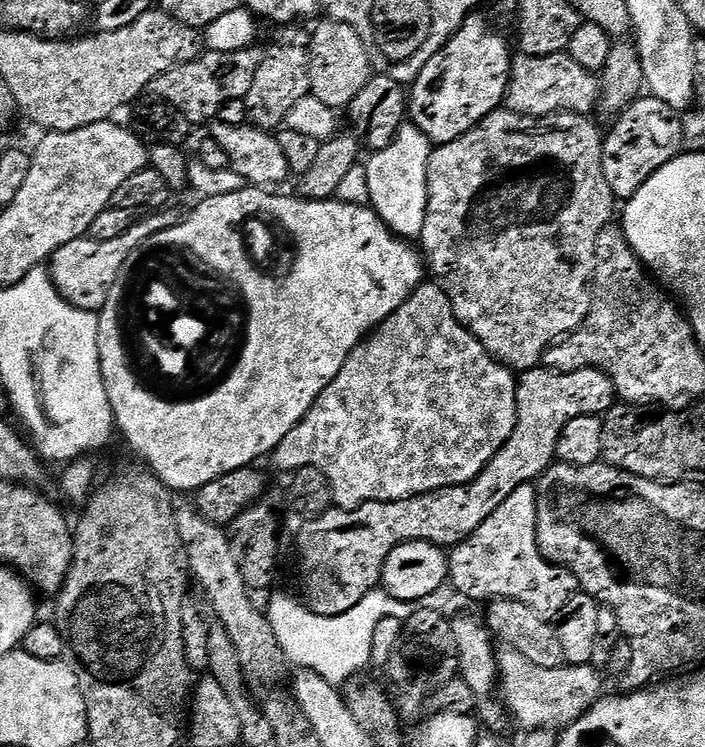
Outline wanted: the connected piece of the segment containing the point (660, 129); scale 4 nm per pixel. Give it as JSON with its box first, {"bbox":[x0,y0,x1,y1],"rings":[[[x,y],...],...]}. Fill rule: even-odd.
{"bbox":[601,94,682,202],"rings":[[[651,94],[637,98],[613,124],[602,140],[601,166],[613,196],[627,202],[659,168],[681,155],[682,126],[678,112]]]}

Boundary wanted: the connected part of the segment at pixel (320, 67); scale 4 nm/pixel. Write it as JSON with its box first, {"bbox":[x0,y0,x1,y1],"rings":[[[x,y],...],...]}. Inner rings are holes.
{"bbox":[308,18,374,110],"rings":[[[324,18],[324,21],[310,32],[308,73],[312,83],[311,95],[337,110],[347,109],[352,99],[374,75],[372,64],[368,61],[368,52],[364,49],[364,40],[352,26],[343,20]]]}

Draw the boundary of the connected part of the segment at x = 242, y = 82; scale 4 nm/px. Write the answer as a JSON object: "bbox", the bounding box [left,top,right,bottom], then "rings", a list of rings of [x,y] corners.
{"bbox":[150,46,265,126],"rings":[[[260,46],[234,50],[233,52],[205,51],[199,58],[175,64],[166,74],[158,74],[154,78],[150,92],[157,101],[174,106],[193,126],[207,125],[219,117],[222,106],[226,102],[243,100],[250,86],[254,86],[254,74],[258,74],[258,66],[262,66],[265,49]]]}

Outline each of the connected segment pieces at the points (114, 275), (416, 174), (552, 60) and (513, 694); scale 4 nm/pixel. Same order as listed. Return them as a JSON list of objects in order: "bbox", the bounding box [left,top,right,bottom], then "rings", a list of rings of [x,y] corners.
[{"bbox":[50,208,181,313],"rings":[[[168,208],[165,212],[156,212],[153,216],[146,217],[145,220],[144,217],[137,219],[136,224],[130,226],[130,230],[126,230],[126,234],[113,238],[110,242],[98,242],[87,238],[66,242],[66,246],[58,249],[50,261],[52,285],[59,290],[60,297],[75,308],[99,313],[100,309],[106,306],[110,290],[117,287],[126,265],[135,257],[137,251],[147,245],[150,237],[172,228],[180,223],[181,219],[181,213],[178,214],[174,209]]]},{"bbox":[366,122,434,242],"rings":[[[405,122],[398,130],[394,142],[386,150],[372,152],[366,161],[368,169],[368,195],[370,206],[380,216],[380,221],[392,231],[409,242],[415,241],[426,226],[428,213],[428,160],[432,157],[434,146],[411,122]]]},{"bbox":[506,52,600,116],"rings":[[[567,52],[550,54],[549,56],[529,56],[520,54],[512,61],[512,73],[508,79],[508,95],[506,108],[509,112],[517,112],[523,116],[552,116],[555,112],[573,112],[575,116],[588,116],[591,108],[597,107],[600,98],[598,80],[591,72],[587,72]]]},{"bbox":[498,650,601,730],"rings":[[[504,650],[498,656],[498,692],[504,695],[503,707],[524,730],[551,728],[563,730],[594,707],[601,699],[601,674],[592,664],[547,668],[530,662],[521,652]]]}]

